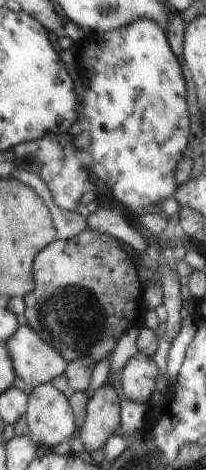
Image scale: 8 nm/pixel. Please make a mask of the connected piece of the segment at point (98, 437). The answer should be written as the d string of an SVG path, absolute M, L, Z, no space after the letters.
M106 383L96 389L87 404L87 417L81 426L78 436L84 441L84 446L88 452L96 450L99 446L104 445L106 440L114 434L118 434L120 428L120 399L116 389Z

